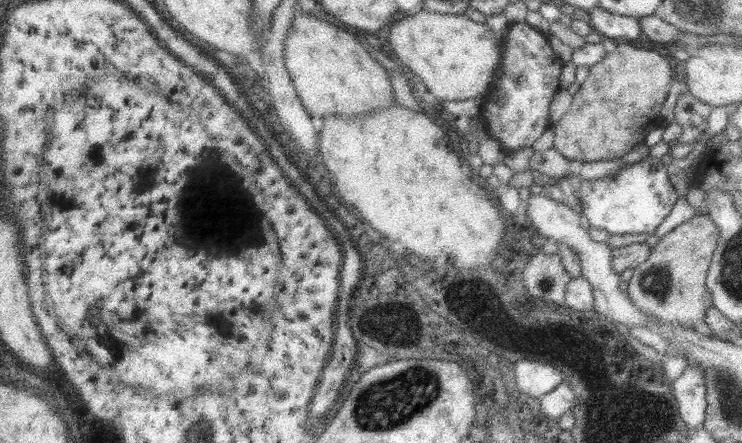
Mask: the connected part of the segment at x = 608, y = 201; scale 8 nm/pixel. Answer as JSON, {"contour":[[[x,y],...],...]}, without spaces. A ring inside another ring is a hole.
{"contour":[[[650,156],[618,168],[603,180],[582,181],[579,196],[580,214],[586,216],[591,227],[606,230],[610,235],[652,233],[666,219],[679,198],[661,158]]]}

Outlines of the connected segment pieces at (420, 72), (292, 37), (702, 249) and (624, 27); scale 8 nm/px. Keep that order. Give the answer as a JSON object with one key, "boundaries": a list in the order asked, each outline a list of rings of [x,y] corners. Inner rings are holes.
{"boundaries":[[[[422,10],[416,14],[394,22],[390,29],[390,46],[396,52],[396,61],[401,66],[406,66],[409,76],[418,76],[424,83],[427,92],[433,94],[435,103],[444,101],[472,100],[488,92],[489,83],[501,61],[500,46],[496,43],[496,37],[490,27],[484,23],[478,23],[467,15],[444,14]]],[[[296,11],[294,21],[284,39],[284,64],[294,88],[310,116],[360,116],[396,103],[390,74],[356,39],[332,19],[318,18],[310,13]]],[[[695,215],[691,220],[676,226],[674,230],[660,237],[660,241],[651,249],[647,260],[633,268],[634,273],[629,280],[628,299],[644,311],[650,319],[672,326],[673,328],[691,328],[696,330],[698,324],[704,321],[706,311],[712,307],[712,296],[706,288],[706,275],[719,239],[719,231],[716,224],[709,216]]],[[[596,7],[588,12],[590,15],[590,25],[594,32],[600,32],[600,34],[604,34],[608,38],[636,40],[642,34],[638,19],[620,16],[614,12],[608,12],[601,7]]]]}

